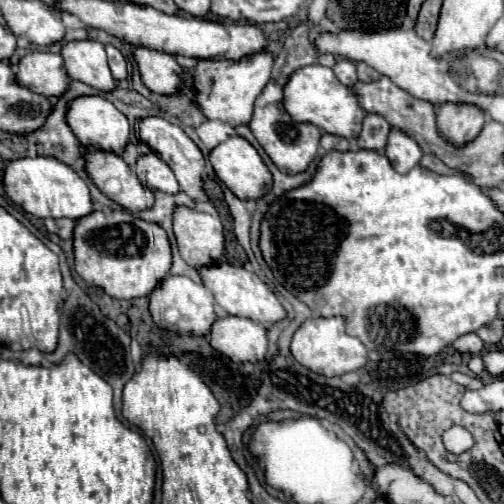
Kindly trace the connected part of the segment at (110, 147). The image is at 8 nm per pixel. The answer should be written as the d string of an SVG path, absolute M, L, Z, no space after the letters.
M88 95L88 97L74 99L68 107L66 121L68 121L68 125L72 127L72 131L76 133L76 137L80 139L80 143L84 147L102 149L102 151L122 155L126 145L128 145L128 137L130 137L130 129L132 129L128 119L108 99L104 99L100 95Z

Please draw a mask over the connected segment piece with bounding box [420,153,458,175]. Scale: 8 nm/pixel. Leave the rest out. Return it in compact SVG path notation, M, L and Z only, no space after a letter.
M424 153L422 159L420 159L420 165L422 165L422 167L428 167L428 169L432 169L432 171L436 171L436 173L442 173L442 175L452 175L452 173L458 175L458 171L452 171L450 167L446 167L446 165L444 165L436 155L432 155L432 153Z

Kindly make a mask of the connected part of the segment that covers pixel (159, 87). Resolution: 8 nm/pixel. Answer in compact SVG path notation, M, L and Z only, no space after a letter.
M146 47L134 49L144 85L158 95L176 95L182 89L182 67L174 55L152 51Z

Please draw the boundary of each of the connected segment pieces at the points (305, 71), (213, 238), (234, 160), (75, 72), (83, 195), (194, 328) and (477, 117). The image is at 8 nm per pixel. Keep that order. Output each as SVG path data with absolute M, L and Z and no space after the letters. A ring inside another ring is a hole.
M320 63L302 67L292 75L292 79L284 87L284 109L298 123L312 123L326 133L346 139L356 139L360 135L362 119L368 115L360 107L358 95L352 93L350 87L342 85L330 67L324 67Z
M178 207L174 211L174 235L188 265L202 269L224 261L224 227L216 215Z
M228 137L216 149L210 151L210 163L220 177L220 181L242 201L260 199L272 187L272 173L264 165L260 153L244 137Z
M92 39L72 41L62 47L64 67L74 81L82 81L100 91L114 91L118 87L110 73L104 45Z
M24 157L10 161L4 173L4 189L16 205L24 207L28 213L42 219L46 217L80 219L94 211L94 203L86 181L70 165L54 157L32 157L32 159Z
M168 275L168 279L164 279L164 283L156 287L156 291L152 291L150 313L160 329L168 329L176 333L192 333L192 335L208 335L212 323L218 319L214 311L212 293L204 285L196 285L192 279L180 275ZM160 311L164 311L164 323Z
M444 103L438 107L440 133L460 145L472 141L484 127L486 113L478 105L468 103Z

